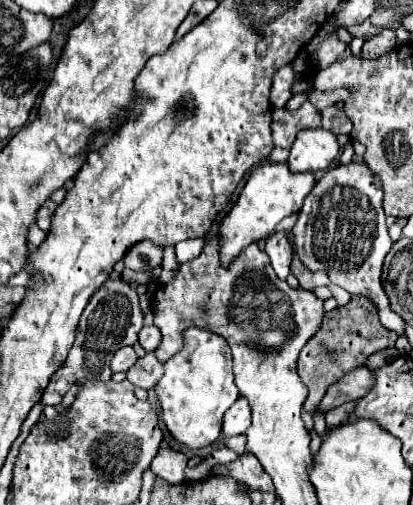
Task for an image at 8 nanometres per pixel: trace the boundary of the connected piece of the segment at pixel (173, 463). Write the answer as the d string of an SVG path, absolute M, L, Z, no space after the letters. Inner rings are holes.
M159 449L155 459L151 461L151 471L169 481L169 483L181 483L185 481L185 467L187 467L187 455L175 451L175 449Z

